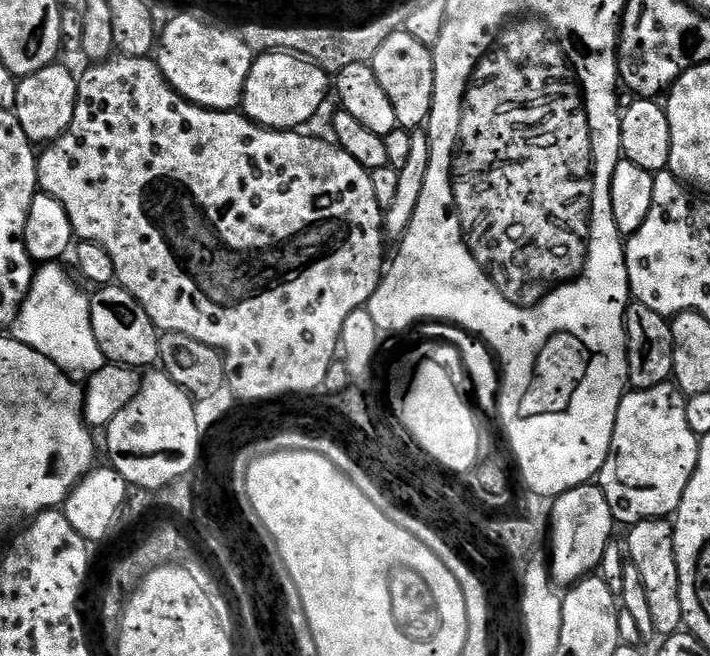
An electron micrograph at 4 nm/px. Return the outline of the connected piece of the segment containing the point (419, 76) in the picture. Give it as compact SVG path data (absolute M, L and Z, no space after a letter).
M397 30L378 46L371 58L374 74L378 74L378 83L394 105L394 118L397 125L409 130L420 130L427 125L428 115L434 102L434 62L432 48L418 42L418 38L410 38L410 34Z

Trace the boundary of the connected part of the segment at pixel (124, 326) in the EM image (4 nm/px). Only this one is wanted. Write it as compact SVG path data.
M119 286L101 288L95 294L97 296L91 297L90 318L94 326L94 338L102 350L105 361L137 370L155 365L160 359L161 333L152 325L152 319L148 317L146 310L142 310L137 300L125 288Z

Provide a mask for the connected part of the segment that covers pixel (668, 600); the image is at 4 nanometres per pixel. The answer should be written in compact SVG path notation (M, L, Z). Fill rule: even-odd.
M668 518L643 520L627 529L628 542L626 541L627 559L634 566L638 566L638 574L642 574L642 586L646 586L646 599L650 605L650 618L654 622L654 630L664 638L681 631L684 624L672 526L673 521Z

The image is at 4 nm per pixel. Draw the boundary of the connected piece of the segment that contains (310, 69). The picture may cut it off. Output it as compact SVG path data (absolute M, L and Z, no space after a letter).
M266 52L252 61L252 69L244 87L242 112L264 128L296 130L323 106L327 92L329 95L329 73L317 64L291 52Z

